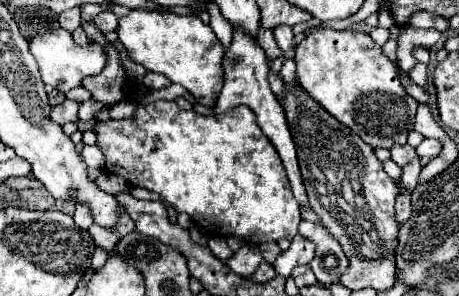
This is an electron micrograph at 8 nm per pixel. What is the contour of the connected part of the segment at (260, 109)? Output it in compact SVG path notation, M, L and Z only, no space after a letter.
M234 32L234 40L232 40L232 46L226 50L226 58L228 58L228 68L224 70L224 86L218 94L214 114L218 116L218 114L222 114L222 112L226 112L226 110L230 110L238 104L248 106L256 114L258 126L262 128L262 132L276 146L280 158L282 158L282 164L286 168L286 174L288 174L288 180L290 180L290 186L292 186L292 192L294 192L296 200L300 204L308 204L308 196L304 196L304 184L300 180L296 148L294 148L292 134L290 134L290 128L288 128L288 122L286 122L286 116L284 116L284 108L282 108L280 100L274 96L274 92L270 90L270 84L268 84L268 78L266 78L268 60L266 60L264 50L258 44L252 44L252 40L248 40L248 36L240 36L240 32Z

